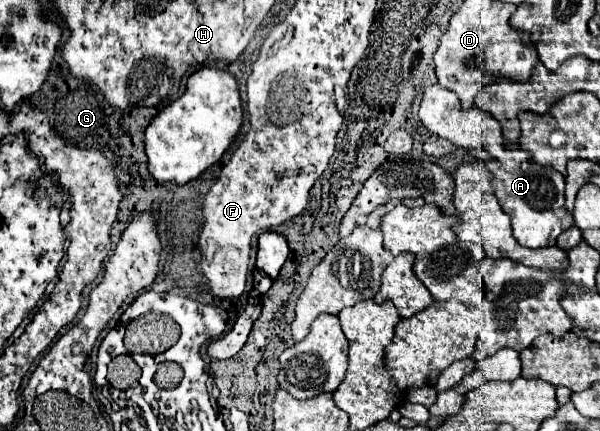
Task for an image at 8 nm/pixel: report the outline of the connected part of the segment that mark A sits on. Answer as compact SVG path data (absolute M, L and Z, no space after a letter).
M509 149L505 159L489 159L485 167L493 173L495 195L511 217L513 237L523 247L543 249L555 245L557 237L573 225L573 217L565 207L565 177L551 167L535 163L523 149Z

